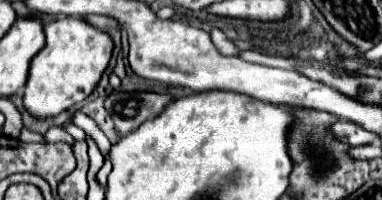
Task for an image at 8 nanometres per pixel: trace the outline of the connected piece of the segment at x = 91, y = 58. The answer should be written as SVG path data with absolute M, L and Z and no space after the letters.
M64 18L44 26L46 44L32 58L24 88L24 108L38 120L58 116L92 94L112 56L112 40L106 32L92 28L82 18Z

